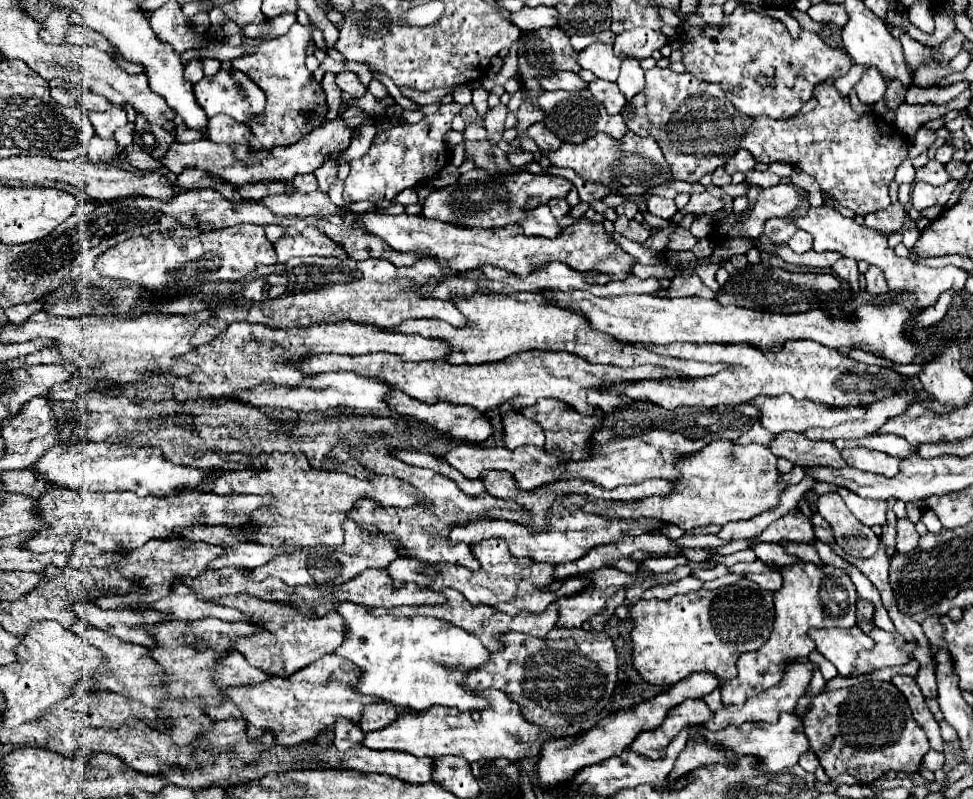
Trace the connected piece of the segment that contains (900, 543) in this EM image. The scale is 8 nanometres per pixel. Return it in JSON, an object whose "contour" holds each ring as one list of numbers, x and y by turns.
{"contour":[[897,520,897,552,909,554,917,546,919,534,911,520]]}

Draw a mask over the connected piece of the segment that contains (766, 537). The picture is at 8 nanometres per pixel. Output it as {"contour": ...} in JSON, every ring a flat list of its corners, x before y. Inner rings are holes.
{"contour":[[793,512,779,518,777,522,773,522,767,530,763,530,759,536,755,536,755,540,773,542,773,544,777,544,781,540,795,540,795,542,809,542,809,544,817,542,809,518,803,514,793,514]]}

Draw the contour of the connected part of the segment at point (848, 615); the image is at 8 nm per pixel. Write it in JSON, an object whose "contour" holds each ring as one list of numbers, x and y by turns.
{"contour":[[801,562,781,568,781,574,783,588,775,592,773,632,757,652,745,652,738,658,737,677,721,686,724,705,742,705,747,698,775,686,791,662,797,658,809,658,809,654,815,650,815,644,807,634,811,628,853,628,857,624,857,592,851,578,843,570,833,566,819,568,815,564]]}

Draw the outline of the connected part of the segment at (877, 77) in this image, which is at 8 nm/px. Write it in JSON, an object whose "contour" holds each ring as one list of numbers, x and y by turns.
{"contour":[[869,68,869,72,865,72,855,86,855,92,863,104,875,104,885,94,885,90,887,86,883,74,877,68]]}

